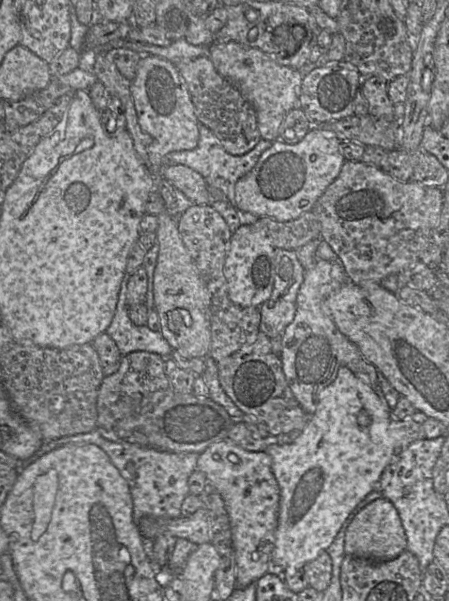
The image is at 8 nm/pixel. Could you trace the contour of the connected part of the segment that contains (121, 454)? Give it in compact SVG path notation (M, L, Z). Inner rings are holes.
M96 430L90 433L66 436L44 442L40 449L30 458L19 462L19 471L27 468L45 453L67 444L94 444L101 448L127 481L133 502L133 521L138 525L145 516L159 518L178 518L181 516L181 505L189 494L188 479L197 469L198 453L172 453L159 451L151 447L142 447L127 440L112 442L103 438Z

